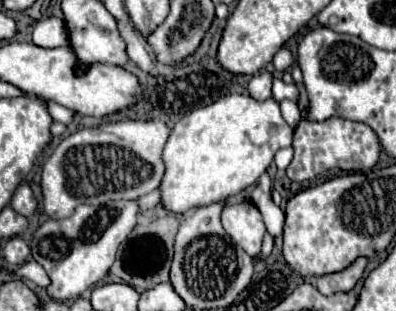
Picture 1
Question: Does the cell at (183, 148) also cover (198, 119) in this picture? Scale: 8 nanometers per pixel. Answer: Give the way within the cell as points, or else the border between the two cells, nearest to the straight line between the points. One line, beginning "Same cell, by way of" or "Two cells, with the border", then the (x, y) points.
Same cell, by way of (189, 134)

